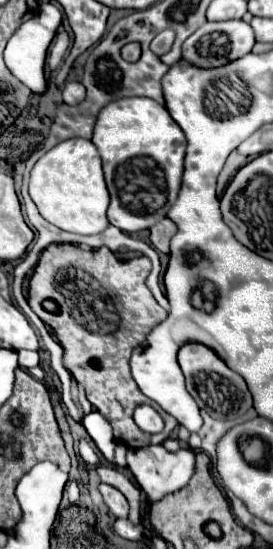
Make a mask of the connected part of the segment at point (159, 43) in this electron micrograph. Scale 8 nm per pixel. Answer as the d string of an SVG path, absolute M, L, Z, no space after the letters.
M165 30L165 32L161 32L161 34L151 42L151 50L153 50L153 54L155 54L155 56L163 56L163 54L167 54L167 52L171 50L171 46L173 46L173 40L175 40L175 32L173 32L173 30Z

